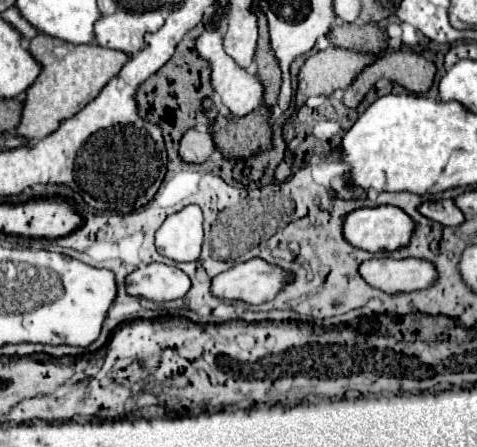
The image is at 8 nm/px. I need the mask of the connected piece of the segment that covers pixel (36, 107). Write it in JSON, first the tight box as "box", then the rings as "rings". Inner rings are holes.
{"box":[18,32,130,140],"rings":[[[38,32],[38,36],[30,42],[30,52],[42,64],[42,72],[26,92],[26,104],[18,126],[18,134],[26,136],[28,140],[42,140],[56,132],[64,120],[72,118],[86,102],[94,100],[104,84],[108,84],[108,80],[116,76],[120,68],[130,60],[128,54],[120,50],[102,48],[98,44],[72,46],[42,32]],[[56,48],[66,48],[64,56],[58,56]]]}

